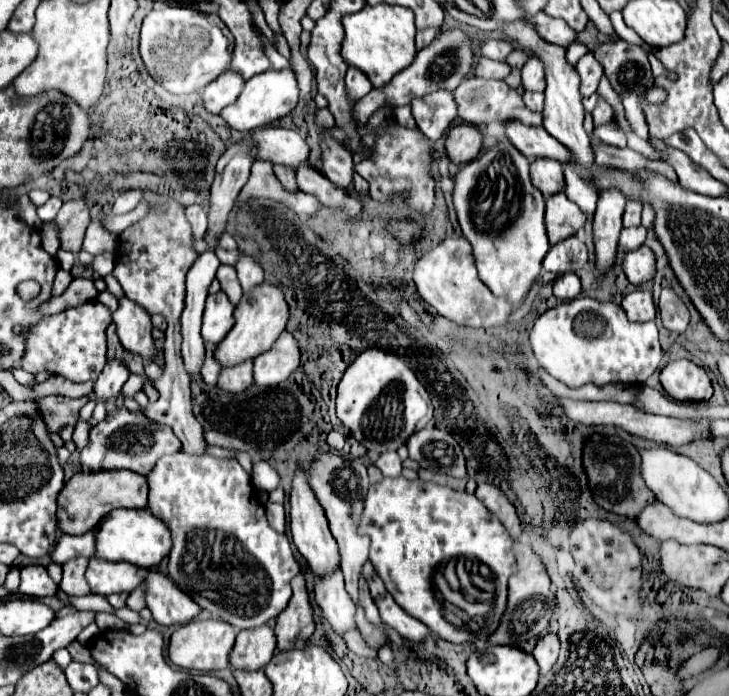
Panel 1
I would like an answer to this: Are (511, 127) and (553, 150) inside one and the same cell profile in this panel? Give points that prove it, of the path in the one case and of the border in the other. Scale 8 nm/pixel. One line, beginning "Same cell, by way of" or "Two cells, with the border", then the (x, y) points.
Same cell, by way of (532, 138)

